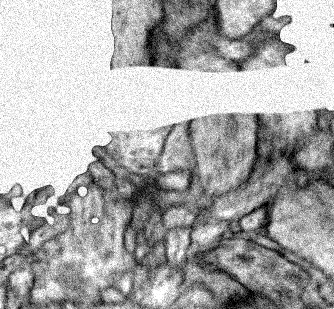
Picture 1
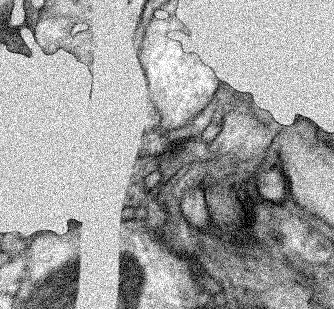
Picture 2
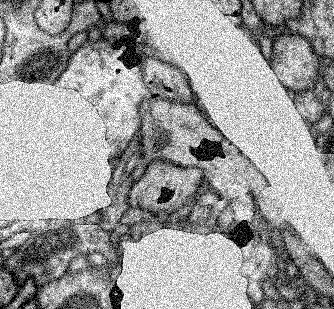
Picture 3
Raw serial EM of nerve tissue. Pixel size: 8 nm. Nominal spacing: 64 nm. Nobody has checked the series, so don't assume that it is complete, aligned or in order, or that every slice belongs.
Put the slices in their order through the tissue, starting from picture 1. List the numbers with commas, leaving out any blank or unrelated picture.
1, 2, 3

